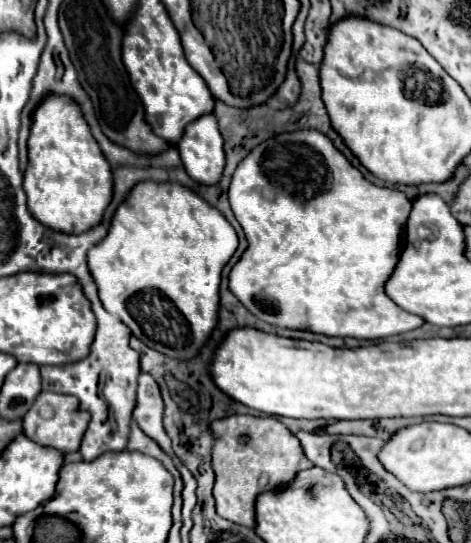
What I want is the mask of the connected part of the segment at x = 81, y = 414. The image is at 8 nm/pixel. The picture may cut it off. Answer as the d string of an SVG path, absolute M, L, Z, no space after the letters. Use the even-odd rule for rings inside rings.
M42 391L36 397L36 403L32 405L32 411L28 411L28 415L24 415L24 433L26 433L28 439L32 439L32 441L36 441L40 445L54 447L54 449L58 449L62 453L70 453L70 451L78 451L82 435L84 435L84 431L88 427L88 421L90 421L90 415L88 415L88 411L80 409L80 401L76 397L62 395L62 393L52 393L52 391ZM42 405L50 405L54 409L54 417L42 419L38 415Z

